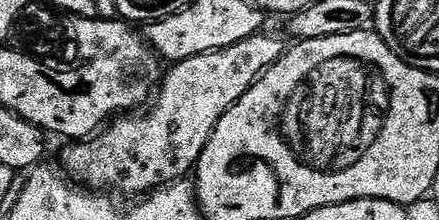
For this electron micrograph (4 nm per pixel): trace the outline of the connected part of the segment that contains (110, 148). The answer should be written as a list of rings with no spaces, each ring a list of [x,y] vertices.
[[[259,32],[253,34],[251,38],[244,39],[240,44],[232,44],[228,48],[220,48],[219,50],[213,50],[212,52],[204,52],[200,56],[192,56],[188,60],[183,62],[173,63],[169,67],[170,71],[163,73],[160,78],[160,89],[157,91],[156,97],[153,99],[152,105],[145,111],[147,112],[143,118],[134,118],[138,116],[118,116],[109,123],[108,128],[103,129],[101,132],[93,135],[89,140],[78,140],[70,146],[62,154],[62,166],[67,170],[65,173],[70,174],[82,174],[81,185],[89,188],[94,192],[105,191],[105,186],[118,186],[122,182],[122,190],[126,194],[138,194],[137,196],[145,196],[159,187],[170,185],[172,182],[185,179],[187,175],[191,173],[197,167],[200,156],[204,152],[204,148],[208,144],[208,140],[212,136],[212,132],[216,128],[218,121],[224,116],[224,112],[228,112],[228,108],[232,108],[240,100],[240,96],[244,96],[244,92],[248,92],[253,88],[254,83],[266,73],[266,70],[272,65],[276,64],[276,60],[280,60],[282,55],[286,53],[288,46],[287,43],[282,43],[280,39],[274,34],[266,34],[267,32]]]

